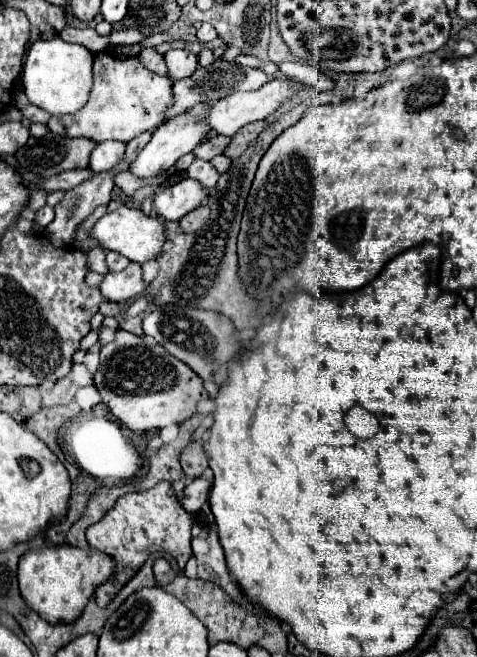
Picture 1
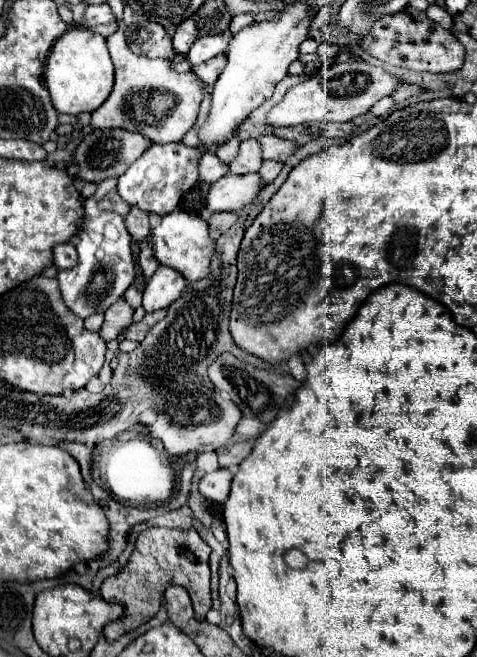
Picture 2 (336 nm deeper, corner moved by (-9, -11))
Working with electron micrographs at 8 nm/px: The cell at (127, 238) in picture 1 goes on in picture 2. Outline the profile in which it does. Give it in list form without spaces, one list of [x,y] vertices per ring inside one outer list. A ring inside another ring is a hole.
[[[175,210],[167,216],[163,216],[161,224],[151,230],[151,238],[155,244],[155,258],[181,272],[189,282],[203,280],[211,272],[211,258],[215,254],[215,240],[209,236],[209,224],[195,214],[187,214],[181,210]]]

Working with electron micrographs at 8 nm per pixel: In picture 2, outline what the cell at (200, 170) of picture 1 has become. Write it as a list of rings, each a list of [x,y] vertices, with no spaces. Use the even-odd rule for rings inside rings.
[[[249,138],[241,142],[241,150],[237,158],[229,164],[231,174],[249,174],[249,172],[259,172],[263,166],[263,156],[261,156],[261,144],[255,138]]]

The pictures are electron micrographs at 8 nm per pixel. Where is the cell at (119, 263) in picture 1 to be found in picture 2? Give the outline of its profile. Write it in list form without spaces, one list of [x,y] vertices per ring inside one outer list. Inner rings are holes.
[[[147,242],[147,244],[143,244],[143,246],[141,246],[139,264],[141,264],[141,268],[143,268],[143,274],[145,274],[145,278],[149,280],[149,278],[153,276],[153,272],[157,270],[157,266],[159,266],[157,258],[153,256],[153,244],[151,244],[151,242]]]

